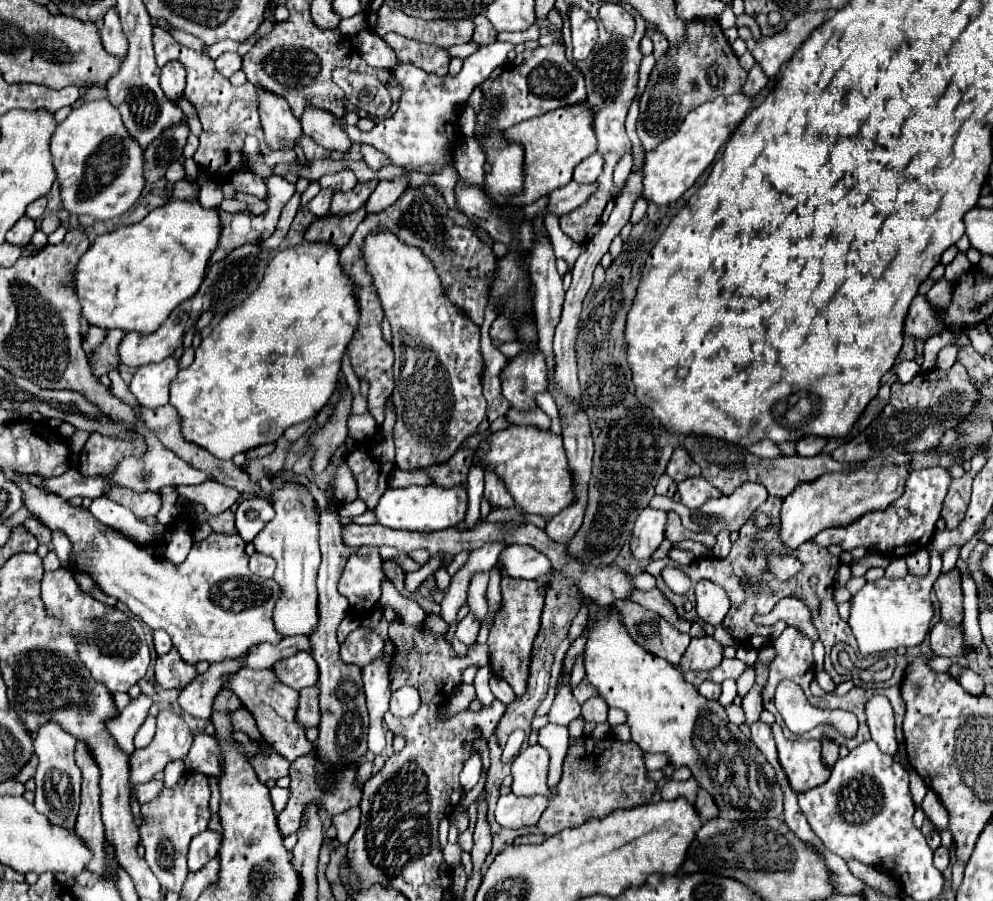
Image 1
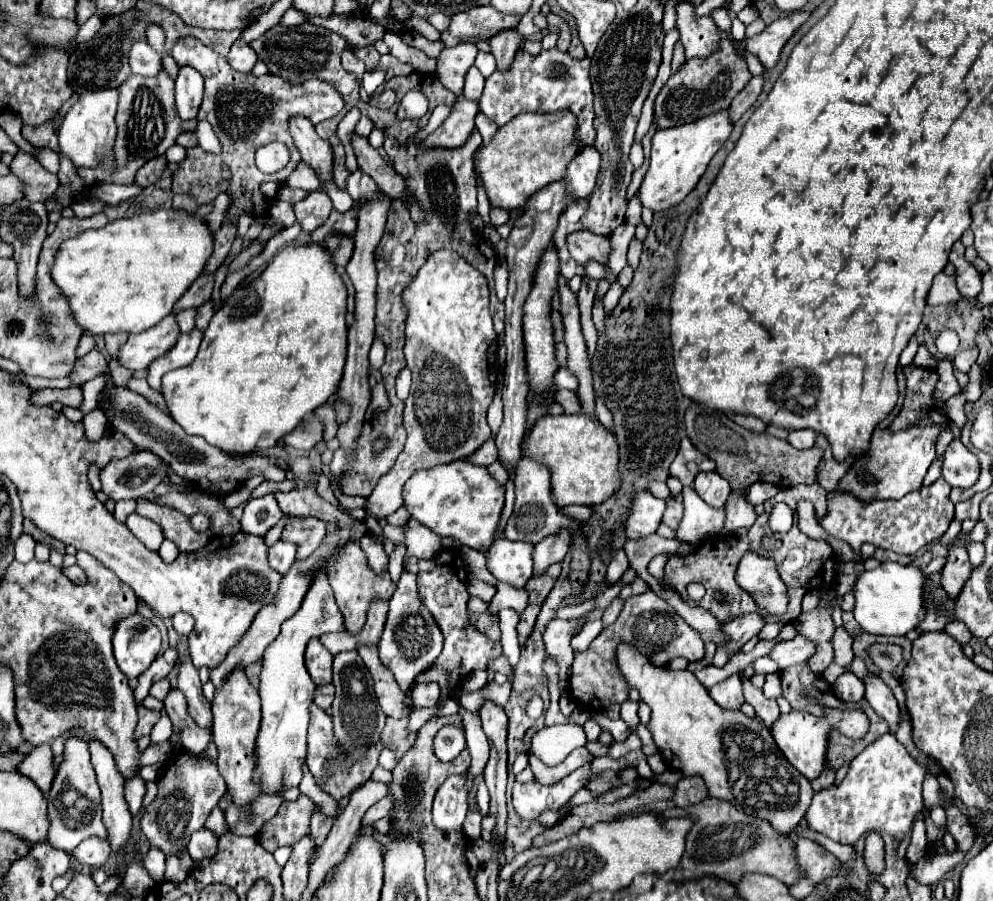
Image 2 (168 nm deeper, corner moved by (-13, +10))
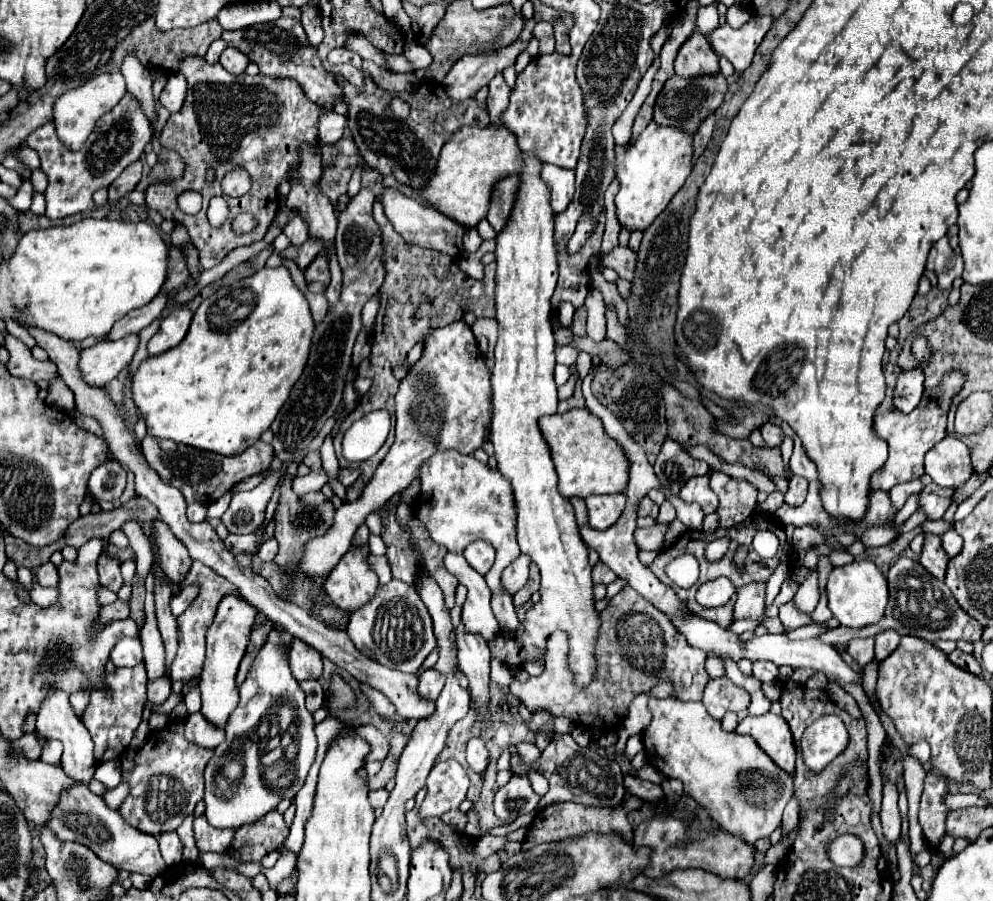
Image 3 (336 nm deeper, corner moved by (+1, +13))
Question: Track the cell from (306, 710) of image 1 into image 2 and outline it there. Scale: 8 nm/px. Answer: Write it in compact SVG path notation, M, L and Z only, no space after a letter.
M334 684L318 686L316 692L314 692L314 702L316 702L322 710L328 710L328 708L330 708L332 698L334 698Z

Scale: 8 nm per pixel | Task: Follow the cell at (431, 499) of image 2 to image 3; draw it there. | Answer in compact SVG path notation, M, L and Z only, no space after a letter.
M452 449L430 457L430 461L426 461L426 465L420 469L420 481L422 493L416 515L426 525L434 541L452 553L462 553L462 549L476 539L484 539L494 545L496 561L484 576L492 591L492 611L500 627L510 631L516 629L520 621L516 617L512 597L506 597L506 593L498 589L504 567L508 567L520 555L520 547L516 543L516 503L510 481L502 477L498 469L490 469L486 463L480 463L472 455L462 455Z

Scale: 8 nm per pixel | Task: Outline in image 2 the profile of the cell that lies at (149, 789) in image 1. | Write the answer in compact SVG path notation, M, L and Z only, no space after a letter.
M140 776L136 780L128 780L126 788L124 788L124 796L128 798L128 804L132 808L132 814L140 814L142 810L142 798L146 796L146 780L142 780Z

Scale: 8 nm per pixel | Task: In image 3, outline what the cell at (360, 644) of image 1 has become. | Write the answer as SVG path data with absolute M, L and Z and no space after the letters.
M360 525L358 531L354 533L354 539L352 539L354 549L348 549L344 553L344 557L340 559L340 563L334 567L334 571L326 579L326 593L330 595L330 599L334 601L334 605L338 605L342 611L356 611L366 601L370 601L370 597L374 595L374 589L378 587L378 575L374 573L374 569L368 563L368 557L370 557L368 539L370 539L368 527Z

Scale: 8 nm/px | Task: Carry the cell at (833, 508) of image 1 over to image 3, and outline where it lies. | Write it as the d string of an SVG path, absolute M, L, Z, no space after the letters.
M950 371L944 375L944 379L936 385L936 389L926 389L922 395L922 401L912 413L900 413L900 411L888 411L882 415L874 417L876 431L882 439L888 441L890 455L884 463L884 467L872 475L872 487L888 491L892 485L898 483L908 483L914 479L920 479L924 475L924 455L926 451L944 439L946 435L946 415L948 415L948 405L952 399L962 391L966 381L966 375L962 371Z

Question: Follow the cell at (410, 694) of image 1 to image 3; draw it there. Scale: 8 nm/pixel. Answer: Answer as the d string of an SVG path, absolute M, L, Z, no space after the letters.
M428 669L426 673L422 673L420 677L420 683L418 683L418 693L422 693L422 697L430 699L430 701L436 701L440 691L444 687L444 681L442 681L442 675L434 673L434 669Z

